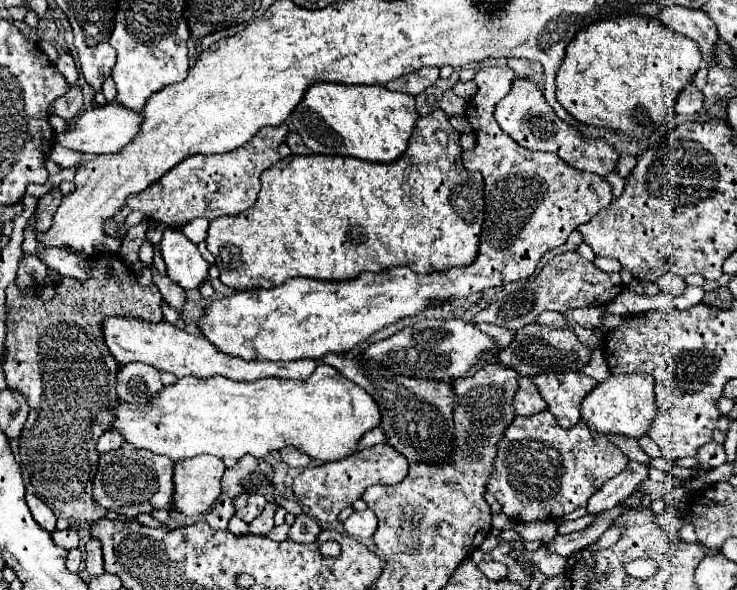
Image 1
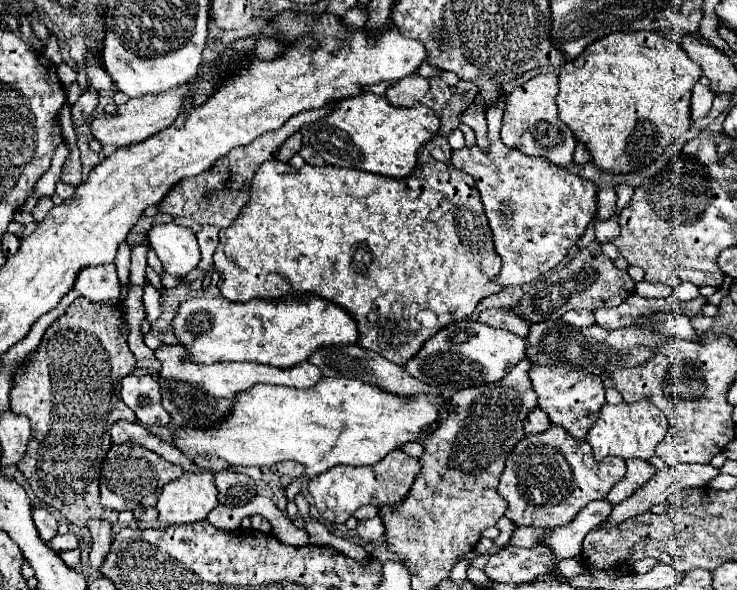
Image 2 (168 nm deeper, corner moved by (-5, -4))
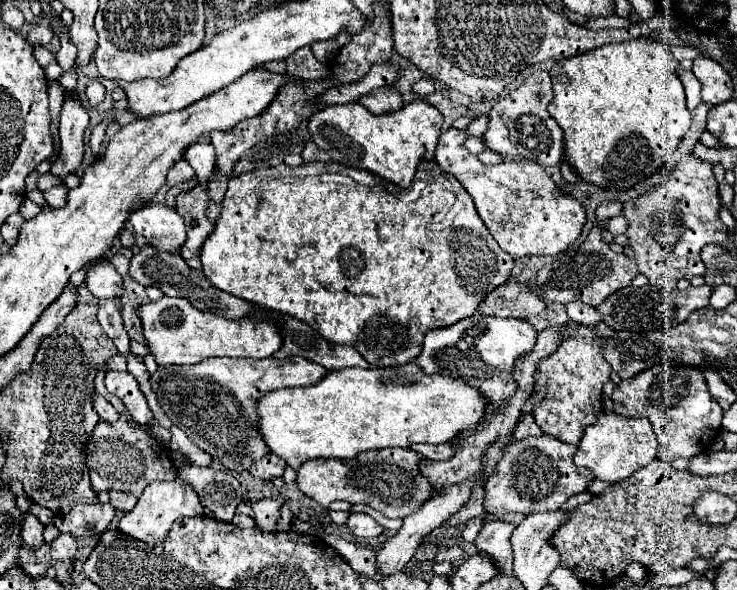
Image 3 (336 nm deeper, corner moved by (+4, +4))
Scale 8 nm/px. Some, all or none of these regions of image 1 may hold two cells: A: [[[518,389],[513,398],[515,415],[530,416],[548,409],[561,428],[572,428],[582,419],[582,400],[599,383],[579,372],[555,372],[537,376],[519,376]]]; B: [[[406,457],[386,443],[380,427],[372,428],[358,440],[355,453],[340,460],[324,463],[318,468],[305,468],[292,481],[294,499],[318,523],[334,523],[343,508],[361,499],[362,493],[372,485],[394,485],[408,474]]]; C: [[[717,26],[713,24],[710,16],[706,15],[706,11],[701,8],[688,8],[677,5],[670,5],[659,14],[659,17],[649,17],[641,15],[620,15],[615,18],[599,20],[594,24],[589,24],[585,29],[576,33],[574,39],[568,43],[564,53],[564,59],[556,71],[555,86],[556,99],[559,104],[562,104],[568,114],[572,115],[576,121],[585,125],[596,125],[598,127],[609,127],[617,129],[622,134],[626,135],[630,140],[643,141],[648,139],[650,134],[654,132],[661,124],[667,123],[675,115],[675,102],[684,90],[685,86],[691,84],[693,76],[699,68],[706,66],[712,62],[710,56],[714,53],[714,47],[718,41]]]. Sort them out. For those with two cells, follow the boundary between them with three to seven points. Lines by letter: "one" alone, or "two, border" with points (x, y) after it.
A: two, border (533, 377), (533, 384), (547, 408)
B: two, border (385, 443), (378, 442), (355, 452)
C: two, border (659, 17), (671, 30), (691, 38), (697, 44), (698, 51), (706, 63)

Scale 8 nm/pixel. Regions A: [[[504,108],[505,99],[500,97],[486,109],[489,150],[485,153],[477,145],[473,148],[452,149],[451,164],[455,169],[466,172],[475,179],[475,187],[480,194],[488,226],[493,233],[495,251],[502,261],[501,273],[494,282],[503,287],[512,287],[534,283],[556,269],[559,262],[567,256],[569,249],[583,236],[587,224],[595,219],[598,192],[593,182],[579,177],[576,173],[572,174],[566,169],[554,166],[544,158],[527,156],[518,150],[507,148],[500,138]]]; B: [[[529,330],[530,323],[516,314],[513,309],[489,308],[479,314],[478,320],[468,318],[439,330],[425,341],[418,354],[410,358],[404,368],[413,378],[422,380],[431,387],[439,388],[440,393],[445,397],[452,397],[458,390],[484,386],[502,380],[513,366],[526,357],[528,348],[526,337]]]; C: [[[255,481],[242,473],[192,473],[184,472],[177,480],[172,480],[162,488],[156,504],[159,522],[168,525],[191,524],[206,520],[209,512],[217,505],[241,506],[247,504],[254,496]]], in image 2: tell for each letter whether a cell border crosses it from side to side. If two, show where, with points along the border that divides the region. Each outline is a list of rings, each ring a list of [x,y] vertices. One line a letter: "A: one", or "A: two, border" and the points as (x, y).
A: one
B: two, border (477, 320), (506, 329), (525, 338)
C: two, border (214, 474), (212, 480), (217, 491), (218, 504)

